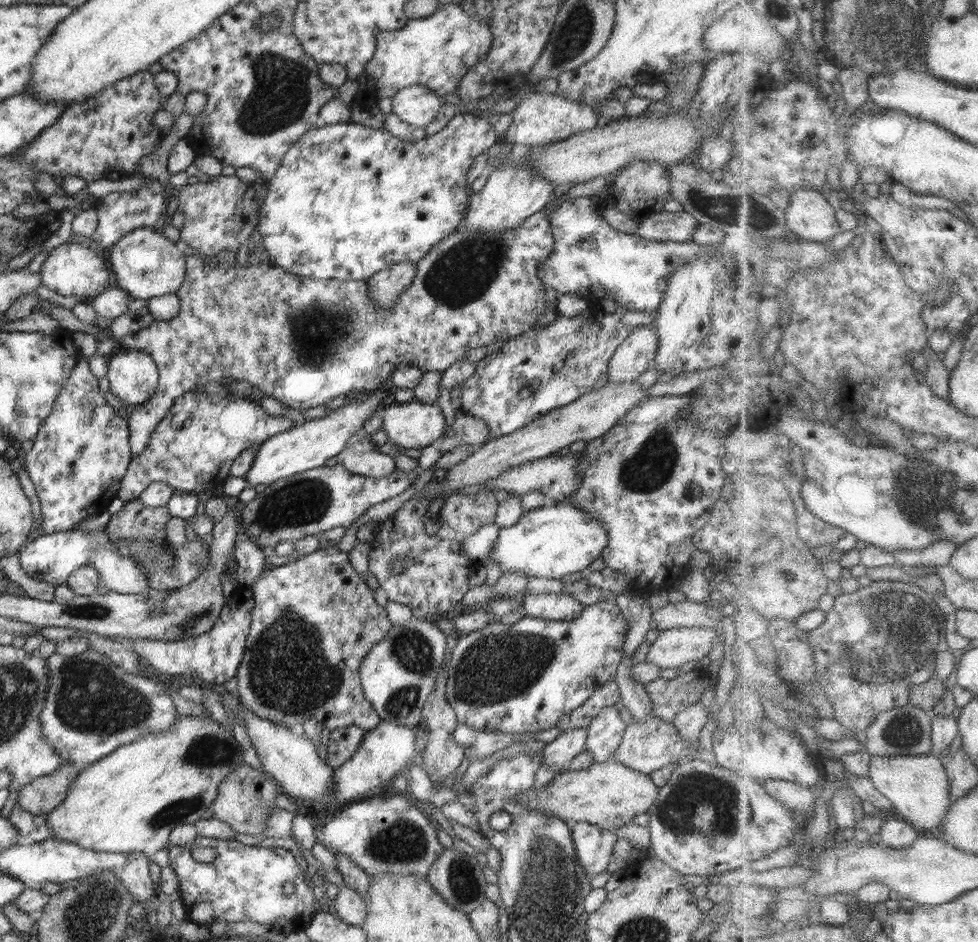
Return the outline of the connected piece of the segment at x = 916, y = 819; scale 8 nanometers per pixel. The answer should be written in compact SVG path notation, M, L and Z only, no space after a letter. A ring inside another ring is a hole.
M933 753L910 756L874 756L871 780L892 803L894 812L922 831L943 826L953 806L952 783L943 757Z

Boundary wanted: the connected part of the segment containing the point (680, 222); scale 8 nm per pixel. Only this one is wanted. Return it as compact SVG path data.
M660 212L649 215L638 225L635 235L655 242L686 242L693 240L699 223L686 212Z

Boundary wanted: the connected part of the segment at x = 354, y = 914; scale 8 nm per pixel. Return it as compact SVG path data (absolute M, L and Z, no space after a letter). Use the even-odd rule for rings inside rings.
M348 885L339 887L338 895L331 901L331 905L336 909L336 916L344 923L354 926L364 924L367 915L367 902Z

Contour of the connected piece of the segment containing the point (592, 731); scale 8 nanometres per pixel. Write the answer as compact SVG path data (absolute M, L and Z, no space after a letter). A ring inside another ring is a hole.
M612 706L604 707L587 727L587 740L585 750L592 753L592 763L602 764L610 759L615 759L614 751L618 749L626 724L621 718L619 710Z

